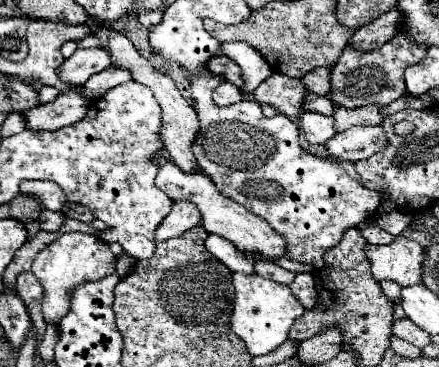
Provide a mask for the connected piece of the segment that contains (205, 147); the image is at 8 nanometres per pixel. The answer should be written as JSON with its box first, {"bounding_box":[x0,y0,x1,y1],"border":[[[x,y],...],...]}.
{"bounding_box":[191,75,381,269],"border":[[[197,75],[191,83],[191,99],[195,103],[201,123],[197,141],[193,145],[193,153],[197,157],[201,171],[211,177],[215,187],[225,197],[251,209],[255,215],[263,217],[277,233],[281,233],[287,239],[289,259],[313,265],[315,269],[325,269],[323,255],[327,253],[327,249],[335,247],[347,229],[357,227],[363,221],[375,219],[381,193],[371,191],[361,181],[349,177],[339,163],[303,151],[299,145],[297,125],[289,117],[275,115],[273,119],[267,119],[263,117],[259,103],[235,103],[229,107],[217,107],[211,99],[211,93],[223,81],[225,78],[222,75]]]}

